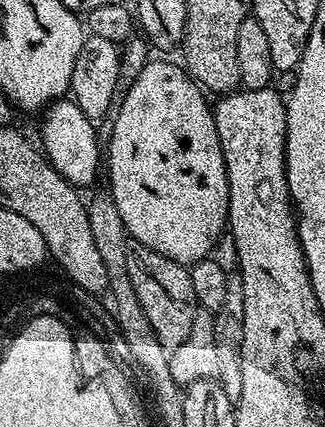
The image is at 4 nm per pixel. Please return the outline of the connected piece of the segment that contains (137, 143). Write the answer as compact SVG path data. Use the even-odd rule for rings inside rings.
M148 60L147 65L137 75L135 81L128 86L124 101L121 103L121 109L117 113L116 123L113 125L112 137L105 145L105 169L107 165L107 177L111 180L109 192L115 200L121 219L124 221L126 232L134 240L136 237L139 240L136 242L142 248L151 249L166 257L168 261L176 261L178 265L188 267L194 265L196 261L204 260L210 254L211 248L215 246L219 236L225 232L227 225L227 168L223 162L221 143L215 130L215 114L209 101L207 105L206 99L208 100L204 90L191 78L190 73L182 64L174 65L171 61Z

